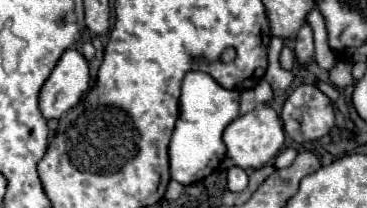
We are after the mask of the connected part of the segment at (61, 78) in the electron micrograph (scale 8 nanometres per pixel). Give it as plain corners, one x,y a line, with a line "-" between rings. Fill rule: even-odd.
67,49
45,81
39,107
45,119
59,119
73,109
89,89
89,61
75,49

